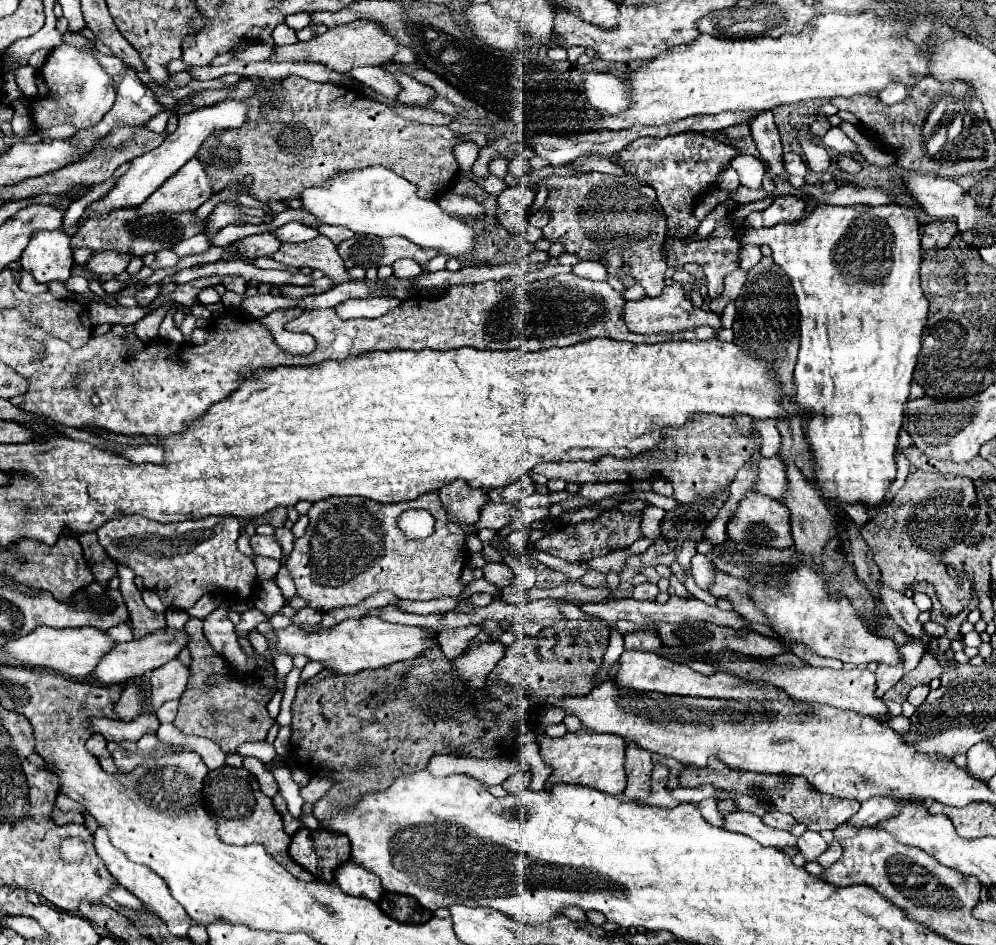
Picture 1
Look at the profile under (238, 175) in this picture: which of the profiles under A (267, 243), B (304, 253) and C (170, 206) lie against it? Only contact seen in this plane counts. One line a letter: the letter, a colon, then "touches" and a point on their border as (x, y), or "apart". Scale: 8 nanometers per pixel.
A: apart
B: apart
C: touches (206, 173)

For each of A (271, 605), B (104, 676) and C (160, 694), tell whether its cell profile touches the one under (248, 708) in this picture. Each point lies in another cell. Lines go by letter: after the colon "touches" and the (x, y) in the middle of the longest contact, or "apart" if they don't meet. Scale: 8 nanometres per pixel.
A: apart
B: touches (187, 635)
C: touches (186, 684)

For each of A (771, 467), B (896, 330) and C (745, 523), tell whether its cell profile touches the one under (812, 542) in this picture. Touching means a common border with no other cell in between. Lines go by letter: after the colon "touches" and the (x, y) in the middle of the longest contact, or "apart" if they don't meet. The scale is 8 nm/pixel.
A: touches (786, 481)
B: touches (824, 502)
C: touches (789, 522)

